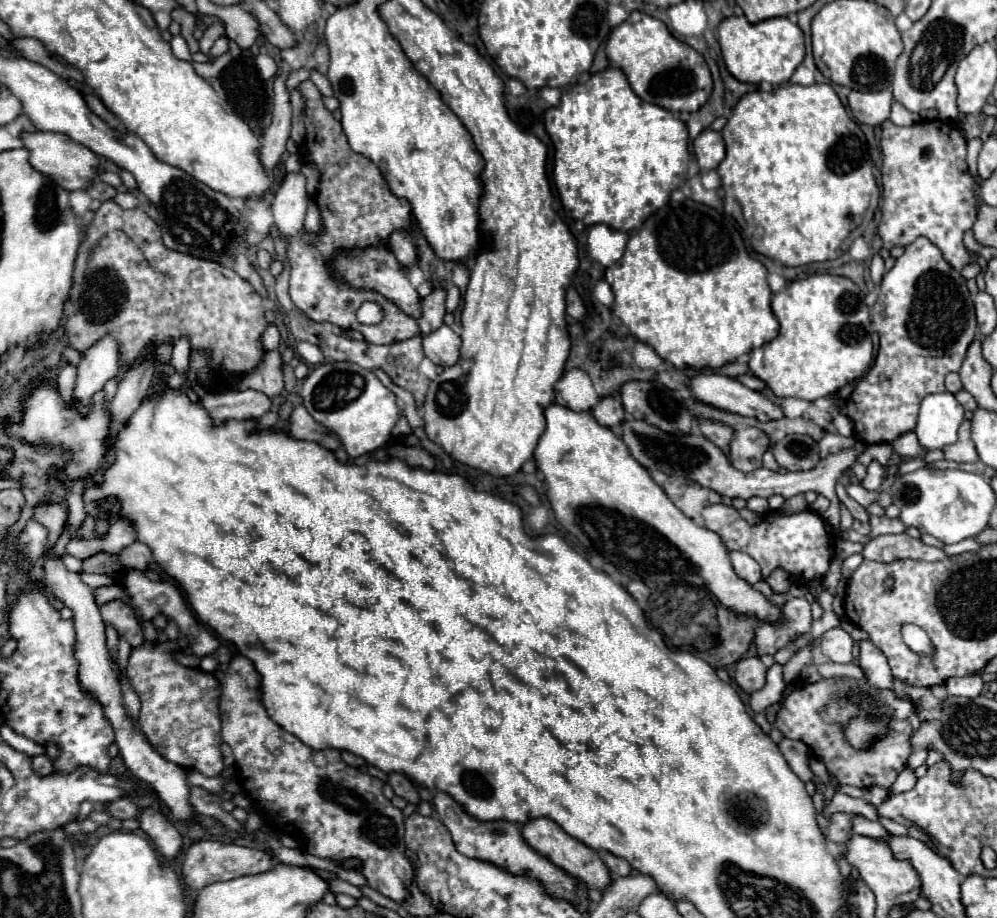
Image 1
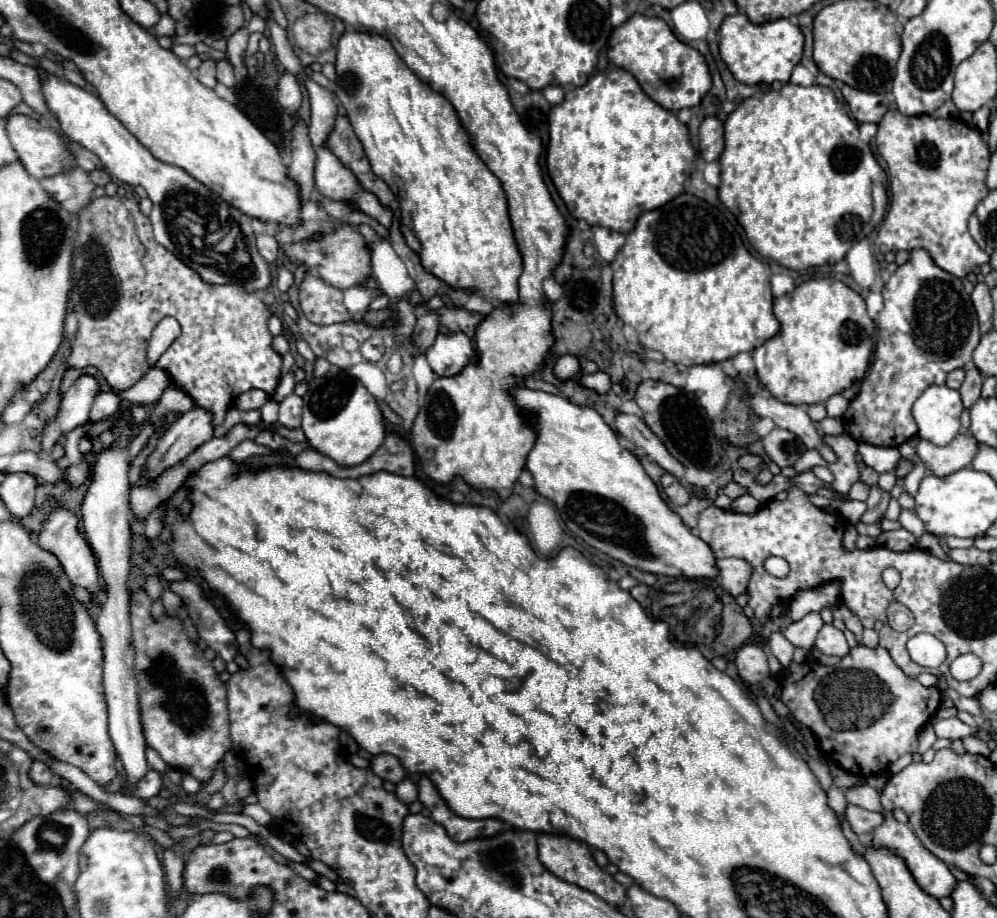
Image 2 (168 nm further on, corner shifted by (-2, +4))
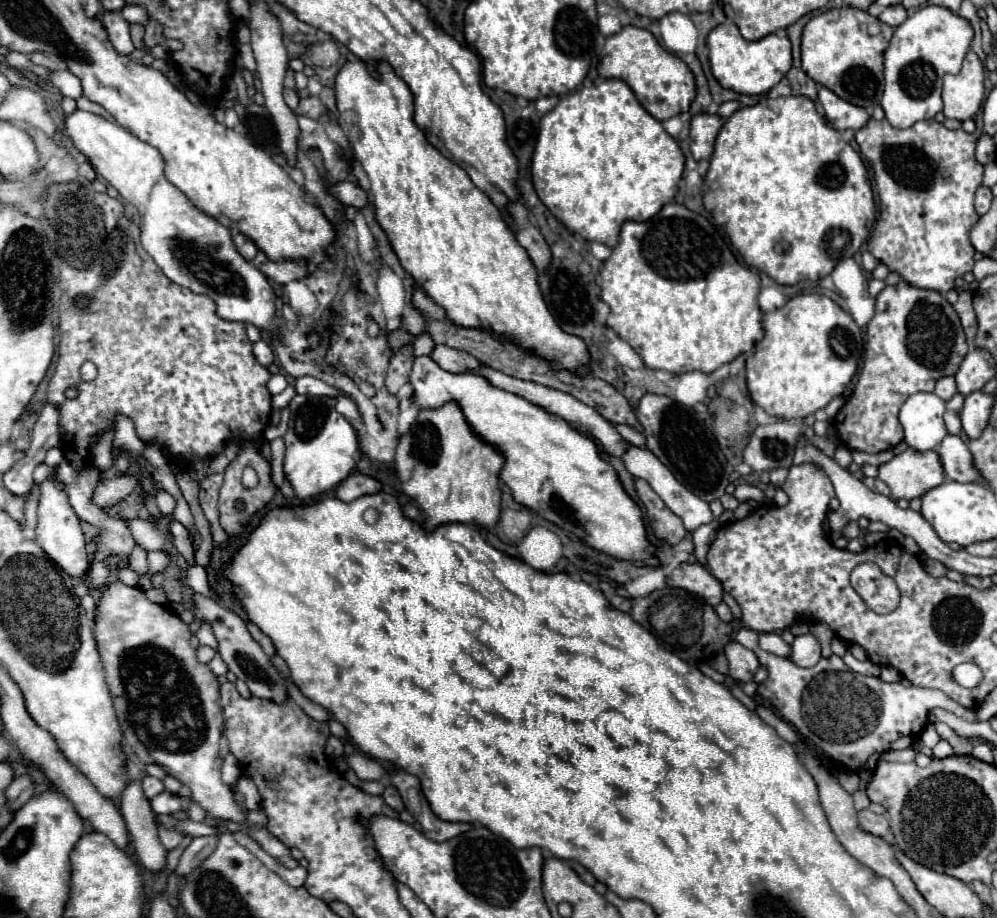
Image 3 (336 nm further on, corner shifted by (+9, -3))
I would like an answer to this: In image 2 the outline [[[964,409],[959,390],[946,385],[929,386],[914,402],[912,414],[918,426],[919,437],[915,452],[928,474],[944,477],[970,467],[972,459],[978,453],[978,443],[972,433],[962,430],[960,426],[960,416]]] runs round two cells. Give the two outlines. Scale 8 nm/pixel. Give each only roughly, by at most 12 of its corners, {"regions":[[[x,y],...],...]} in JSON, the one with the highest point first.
{"regions":[[[929,386],[914,402],[917,437],[938,446],[962,431],[959,390]],[[962,430],[945,446],[918,439],[928,474],[944,477],[970,467],[978,453]]]}

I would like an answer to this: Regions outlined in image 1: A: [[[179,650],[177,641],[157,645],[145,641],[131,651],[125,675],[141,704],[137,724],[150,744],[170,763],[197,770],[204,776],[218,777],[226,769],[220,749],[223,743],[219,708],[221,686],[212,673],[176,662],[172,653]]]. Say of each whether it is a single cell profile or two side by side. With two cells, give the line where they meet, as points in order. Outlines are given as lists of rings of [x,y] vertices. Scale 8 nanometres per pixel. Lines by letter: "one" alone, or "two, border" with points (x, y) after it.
A: one

